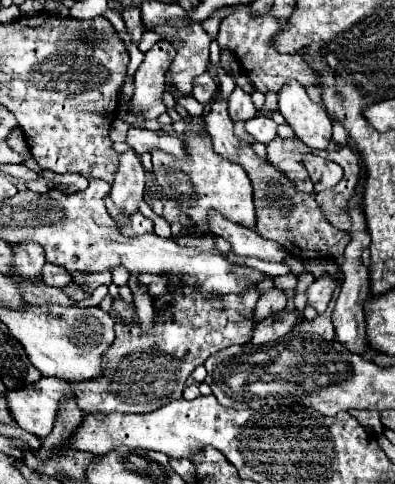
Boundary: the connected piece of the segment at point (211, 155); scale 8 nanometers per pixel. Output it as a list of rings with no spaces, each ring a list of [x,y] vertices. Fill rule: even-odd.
[[[193,118],[183,132],[185,156],[175,158],[163,150],[151,150],[153,156],[153,174],[155,184],[161,188],[165,196],[171,196],[179,202],[181,212],[185,212],[201,232],[207,232],[207,210],[217,210],[231,222],[243,226],[255,226],[255,206],[253,206],[253,188],[247,172],[223,158],[211,148],[211,140],[203,130],[203,120]]]

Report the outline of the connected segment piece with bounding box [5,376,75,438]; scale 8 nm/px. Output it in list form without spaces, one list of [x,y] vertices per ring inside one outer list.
[[[39,378],[25,388],[7,390],[7,408],[19,428],[45,438],[53,430],[53,420],[61,398],[75,398],[69,382],[59,378]]]

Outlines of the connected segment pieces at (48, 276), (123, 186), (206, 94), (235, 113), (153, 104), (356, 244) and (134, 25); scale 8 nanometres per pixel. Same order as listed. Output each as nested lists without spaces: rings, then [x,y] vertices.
[[[49,262],[43,266],[43,282],[49,286],[57,286],[57,288],[65,288],[71,282],[71,274],[67,270],[63,270],[61,266],[51,266]]]
[[[129,150],[121,154],[119,172],[115,174],[115,182],[111,186],[111,198],[119,212],[133,214],[139,210],[139,202],[143,200],[147,184],[147,172],[139,160],[139,156]]]
[[[207,72],[197,76],[195,82],[193,82],[193,98],[201,104],[209,104],[215,96],[215,90],[217,90],[217,86],[215,86],[213,78]]]
[[[235,86],[235,90],[229,96],[229,116],[231,116],[231,120],[233,122],[237,122],[237,120],[247,122],[255,114],[257,114],[257,110],[251,102],[251,96],[241,86]]]
[[[159,40],[151,50],[145,52],[145,60],[135,72],[135,96],[131,106],[143,108],[143,114],[137,116],[137,122],[159,118],[165,112],[161,96],[165,92],[165,76],[169,64],[173,62],[175,48],[167,40]]]
[[[363,182],[357,184],[355,194],[349,200],[349,216],[351,216],[351,242],[345,248],[345,264],[341,266],[343,272],[343,286],[341,286],[341,294],[337,298],[335,310],[333,310],[333,326],[337,332],[339,342],[355,354],[365,354],[367,350],[367,340],[365,340],[365,312],[363,312],[363,302],[369,298],[369,268],[361,264],[361,252],[365,248],[369,248],[369,232],[367,232],[367,222],[365,222],[365,214],[361,210],[361,198],[363,198]]]
[[[131,6],[131,10],[121,10],[121,16],[125,20],[127,32],[133,38],[133,42],[141,40],[143,34],[143,22],[141,22],[141,10],[137,6]]]

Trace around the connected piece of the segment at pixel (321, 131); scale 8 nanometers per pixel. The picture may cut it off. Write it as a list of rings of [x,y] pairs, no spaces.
[[[291,80],[279,90],[279,112],[295,136],[309,148],[323,150],[331,142],[331,120],[325,108],[311,102],[305,88]]]

